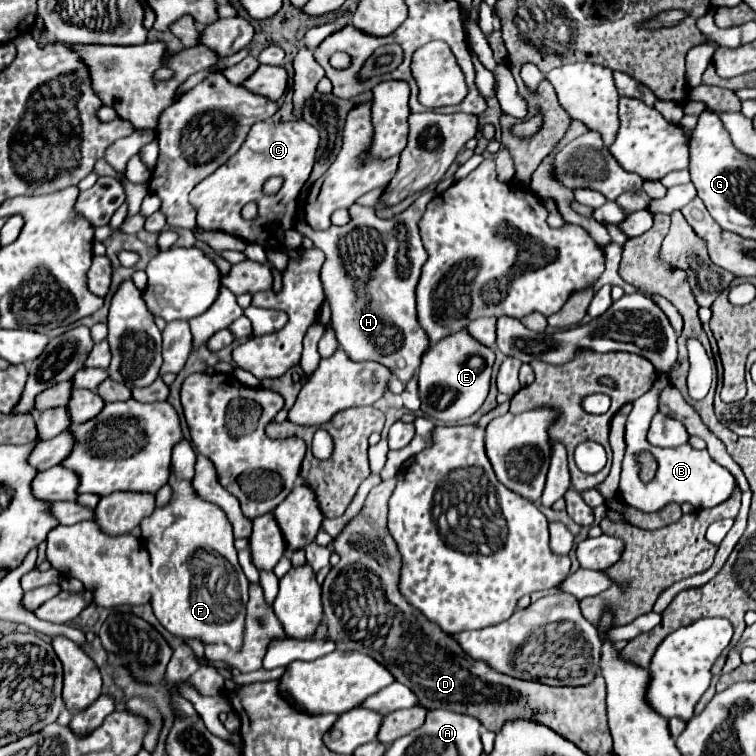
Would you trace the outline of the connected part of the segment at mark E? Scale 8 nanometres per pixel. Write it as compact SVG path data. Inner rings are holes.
M466 330L446 336L438 344L430 346L418 368L418 390L422 400L420 410L440 422L458 422L472 416L488 396L492 364L494 352L470 338Z

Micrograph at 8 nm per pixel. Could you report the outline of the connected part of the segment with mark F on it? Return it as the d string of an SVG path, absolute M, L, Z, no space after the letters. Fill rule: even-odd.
M186 438L172 450L168 484L174 496L168 506L156 508L142 520L142 538L152 558L152 608L158 622L176 638L198 638L206 644L228 644L240 648L248 604L248 578L238 564L232 526L224 512L194 496L190 480L194 476L196 454Z

